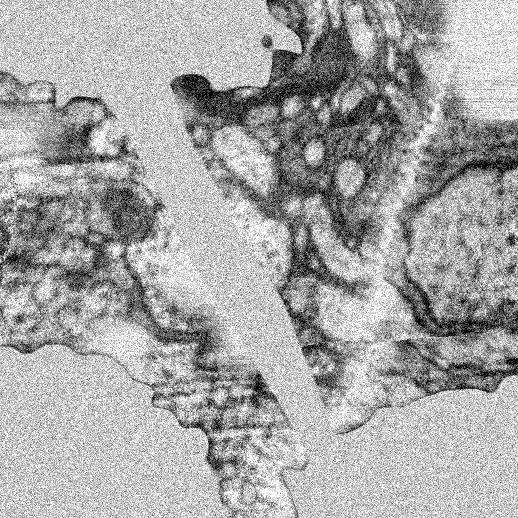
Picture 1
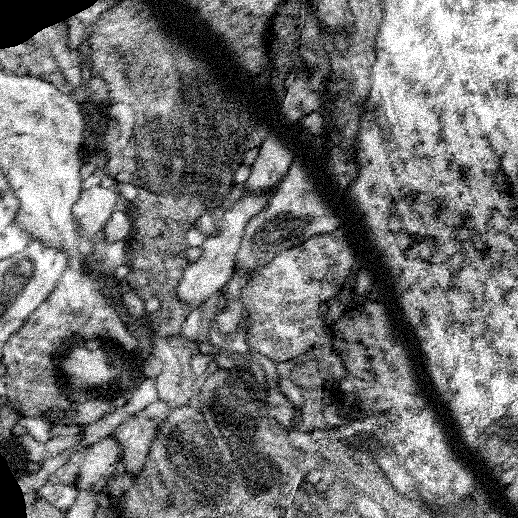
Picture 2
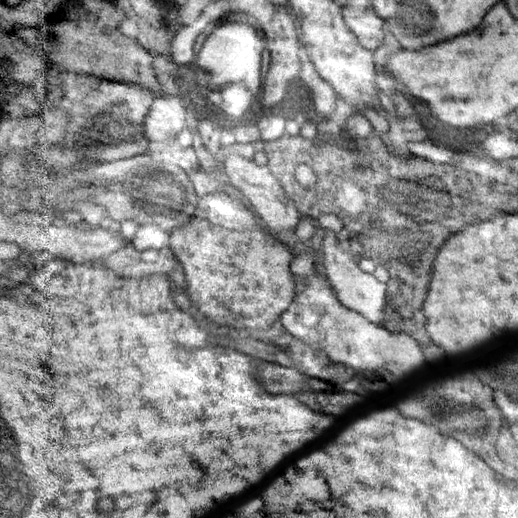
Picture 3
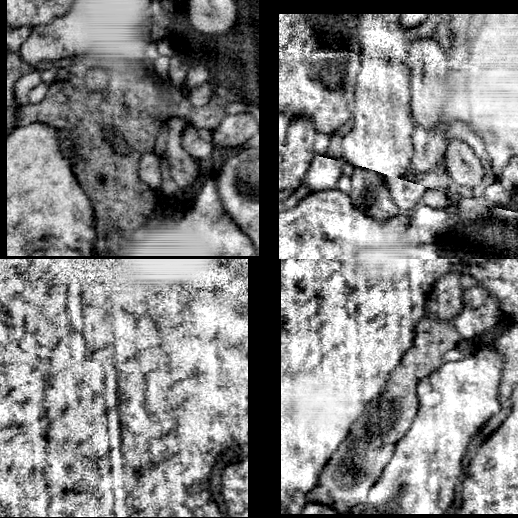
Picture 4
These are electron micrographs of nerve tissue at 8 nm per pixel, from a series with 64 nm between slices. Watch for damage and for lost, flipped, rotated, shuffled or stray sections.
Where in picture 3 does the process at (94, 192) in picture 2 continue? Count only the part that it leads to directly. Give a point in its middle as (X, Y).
(334, 53)

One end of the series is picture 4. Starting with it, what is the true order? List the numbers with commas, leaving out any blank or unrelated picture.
4, 1, 3, 2

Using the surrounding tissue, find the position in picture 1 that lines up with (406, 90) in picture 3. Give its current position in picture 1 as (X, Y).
(413, 79)

